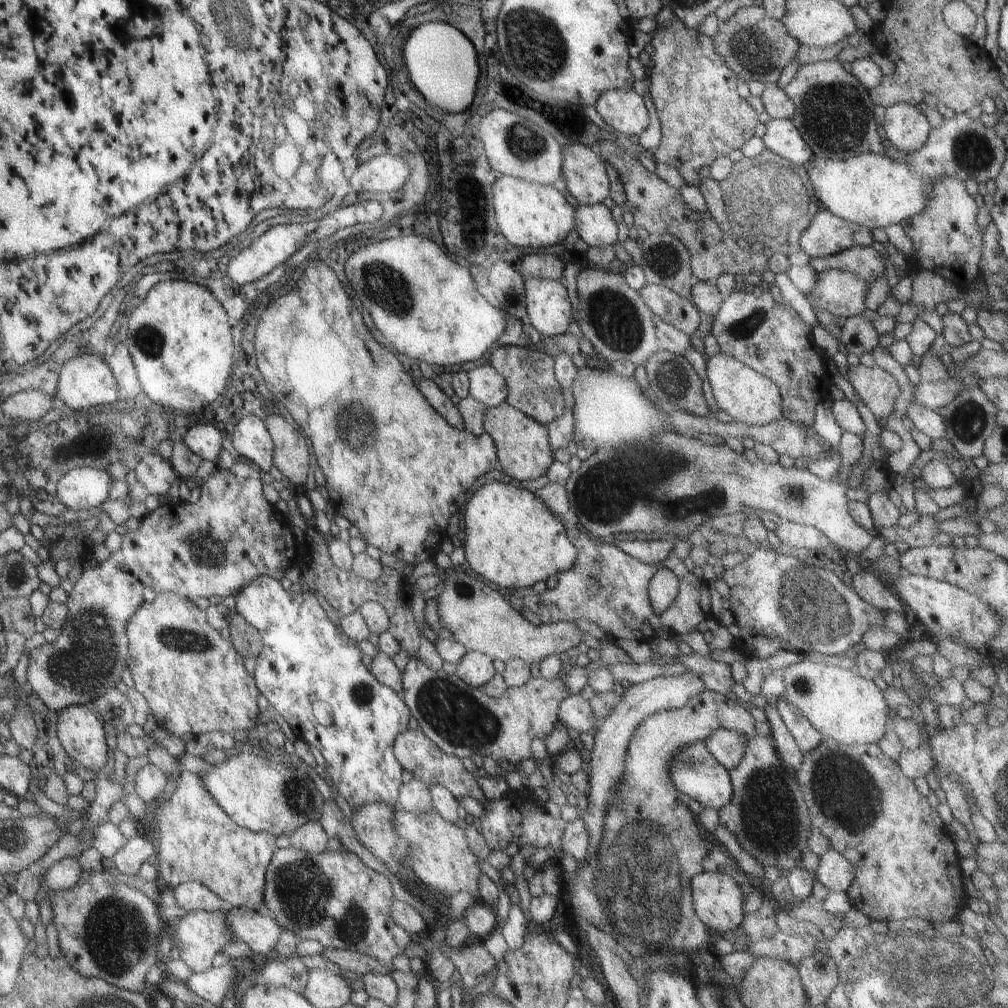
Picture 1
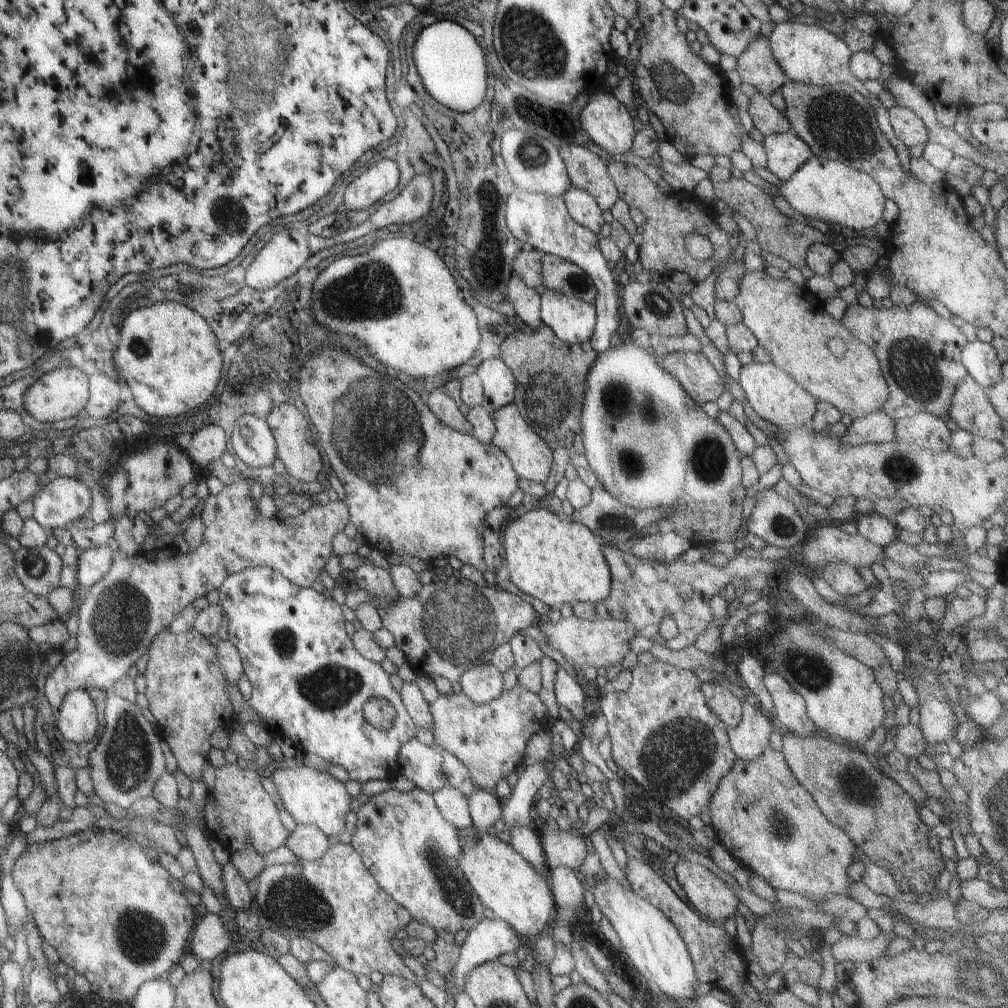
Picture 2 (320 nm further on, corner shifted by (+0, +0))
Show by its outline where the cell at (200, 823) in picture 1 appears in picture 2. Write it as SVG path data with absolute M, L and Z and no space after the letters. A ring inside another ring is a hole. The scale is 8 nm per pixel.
M237 763L215 768L215 780L202 807L204 826L215 840L231 854L251 847L260 855L284 844L288 832L279 819L279 808L275 806L269 794L259 781L259 774L254 768L240 768Z

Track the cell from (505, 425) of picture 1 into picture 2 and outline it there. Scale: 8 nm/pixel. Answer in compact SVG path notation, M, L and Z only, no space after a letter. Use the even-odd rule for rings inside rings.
M513 403L492 412L490 419L494 426L490 442L507 456L517 478L526 478L531 482L542 483L547 478L552 463L552 450L545 444L545 441L541 440L532 428L529 428Z

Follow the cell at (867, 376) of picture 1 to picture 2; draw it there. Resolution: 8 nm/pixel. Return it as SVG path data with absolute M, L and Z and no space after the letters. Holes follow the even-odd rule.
M765 270L760 271L745 271L740 278L739 288L737 296L732 300L738 311L742 316L742 323L745 328L749 329L749 332L755 337L757 344L763 347L767 354L770 356L770 361L777 367L786 372L805 392L808 392L817 402L825 401L831 406L834 406L840 414L848 414L853 419L857 417L865 416L866 414L879 411L880 406L885 402L888 395L888 388L885 379L881 376L880 364L874 352L866 347L861 341L858 341L846 328L837 320L829 315L825 311L824 303L817 297L813 296L805 288L798 287L795 283L792 283L787 277L781 277L778 280L772 279L766 274Z

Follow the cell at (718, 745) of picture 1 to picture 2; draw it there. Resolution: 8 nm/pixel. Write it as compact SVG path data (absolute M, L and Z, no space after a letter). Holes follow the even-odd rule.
M743 702L740 721L726 730L735 758L756 759L768 747L767 738L771 734L771 728L771 720L759 708Z

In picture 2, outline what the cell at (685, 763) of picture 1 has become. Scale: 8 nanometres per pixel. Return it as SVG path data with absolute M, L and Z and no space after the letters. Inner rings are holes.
M659 661L648 666L637 662L630 675L627 690L606 693L599 700L599 710L607 720L606 734L611 739L611 759L627 780L634 780L653 800L669 808L679 818L688 820L707 806L719 780L735 762L735 754L726 737L728 728L705 704L700 682L693 671L684 671Z

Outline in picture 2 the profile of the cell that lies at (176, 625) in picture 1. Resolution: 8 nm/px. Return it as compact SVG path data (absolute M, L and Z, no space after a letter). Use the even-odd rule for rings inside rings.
M193 627L177 635L167 628L151 639L145 654L143 694L160 732L159 737L165 740L175 757L177 769L192 781L201 781L201 770L208 762L207 753L212 745L210 736L214 730L227 727L234 714L224 691L229 682L221 674L216 649Z

